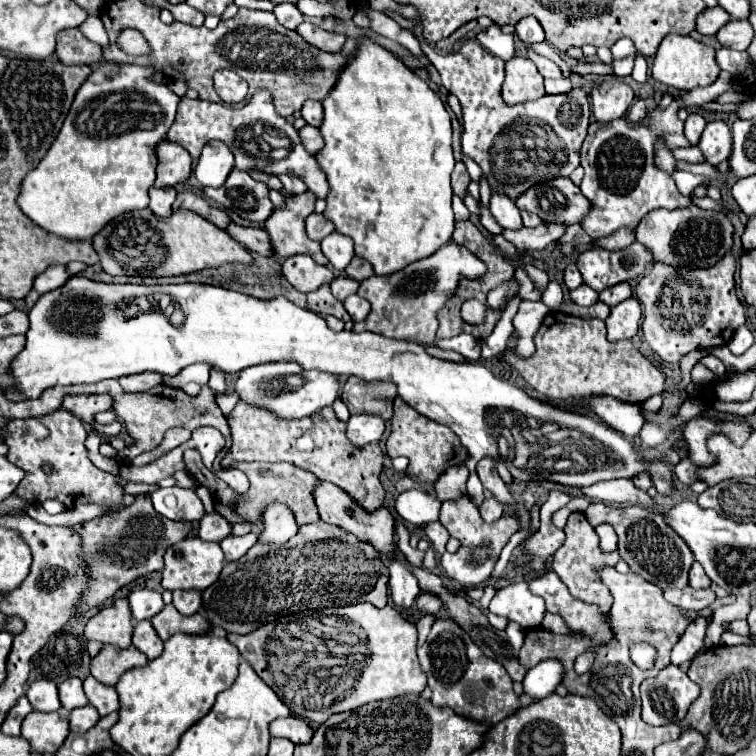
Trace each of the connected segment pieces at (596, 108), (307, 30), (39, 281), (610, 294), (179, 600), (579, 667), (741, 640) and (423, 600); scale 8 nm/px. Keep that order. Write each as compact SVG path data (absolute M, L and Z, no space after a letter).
M605 80L593 86L589 94L593 116L597 122L603 122L603 124L625 116L625 112L633 104L633 98L635 94L631 86L627 86L621 80Z
M301 22L297 28L297 34L303 36L303 40L307 40L311 46L323 50L323 52L339 52L341 46L345 44L345 36L337 34L337 32L325 32L321 28L317 28L311 22Z
M51 266L47 268L41 276L35 278L33 282L33 288L39 292L39 294L45 294L49 290L55 290L59 286L63 286L67 282L69 274L65 272L65 266Z
M619 282L619 284L599 292L599 300L603 300L607 306L615 306L615 304L619 304L631 296L633 296L633 290L631 290L629 282Z
M175 590L173 592L173 602L171 602L183 616L191 616L201 608L201 594L199 592L183 592Z
M585 650L583 654L579 654L577 660L575 660L575 672L577 674L589 672L591 666L593 666L593 660L595 660L595 652L591 652L591 650Z
M725 631L720 638L720 645L733 646L738 644L751 644L753 641L749 636L739 636Z
M419 594L415 604L417 604L417 610L423 614L437 614L441 608L439 600L435 600L435 596L427 596L427 594Z

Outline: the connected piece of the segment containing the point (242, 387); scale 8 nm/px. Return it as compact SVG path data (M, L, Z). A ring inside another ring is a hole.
M275 362L275 364L251 366L239 372L239 378L235 382L235 392L239 394L241 402L269 410L281 420L299 420L321 412L325 406L331 406L339 396L339 382L331 374L303 370L295 362Z

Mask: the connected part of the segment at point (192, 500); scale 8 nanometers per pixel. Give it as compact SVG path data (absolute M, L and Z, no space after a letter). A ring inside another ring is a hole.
M163 488L149 492L153 506L159 514L163 514L169 520L183 520L183 522L197 522L205 516L205 508L201 498L193 488Z

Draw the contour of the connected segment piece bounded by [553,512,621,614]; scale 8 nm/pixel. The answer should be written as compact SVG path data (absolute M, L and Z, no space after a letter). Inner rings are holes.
M573 512L569 516L564 532L567 534L567 538L565 538L565 544L553 556L553 570L559 574L559 578L565 584L569 584L569 592L575 598L579 598L583 602L595 602L595 604L599 604L601 612L607 614L611 608L611 594L601 584L599 576L595 574L595 566L615 566L621 560L619 552L603 552L599 548L597 534L595 534L593 526L587 522L587 518L583 516L583 512Z

